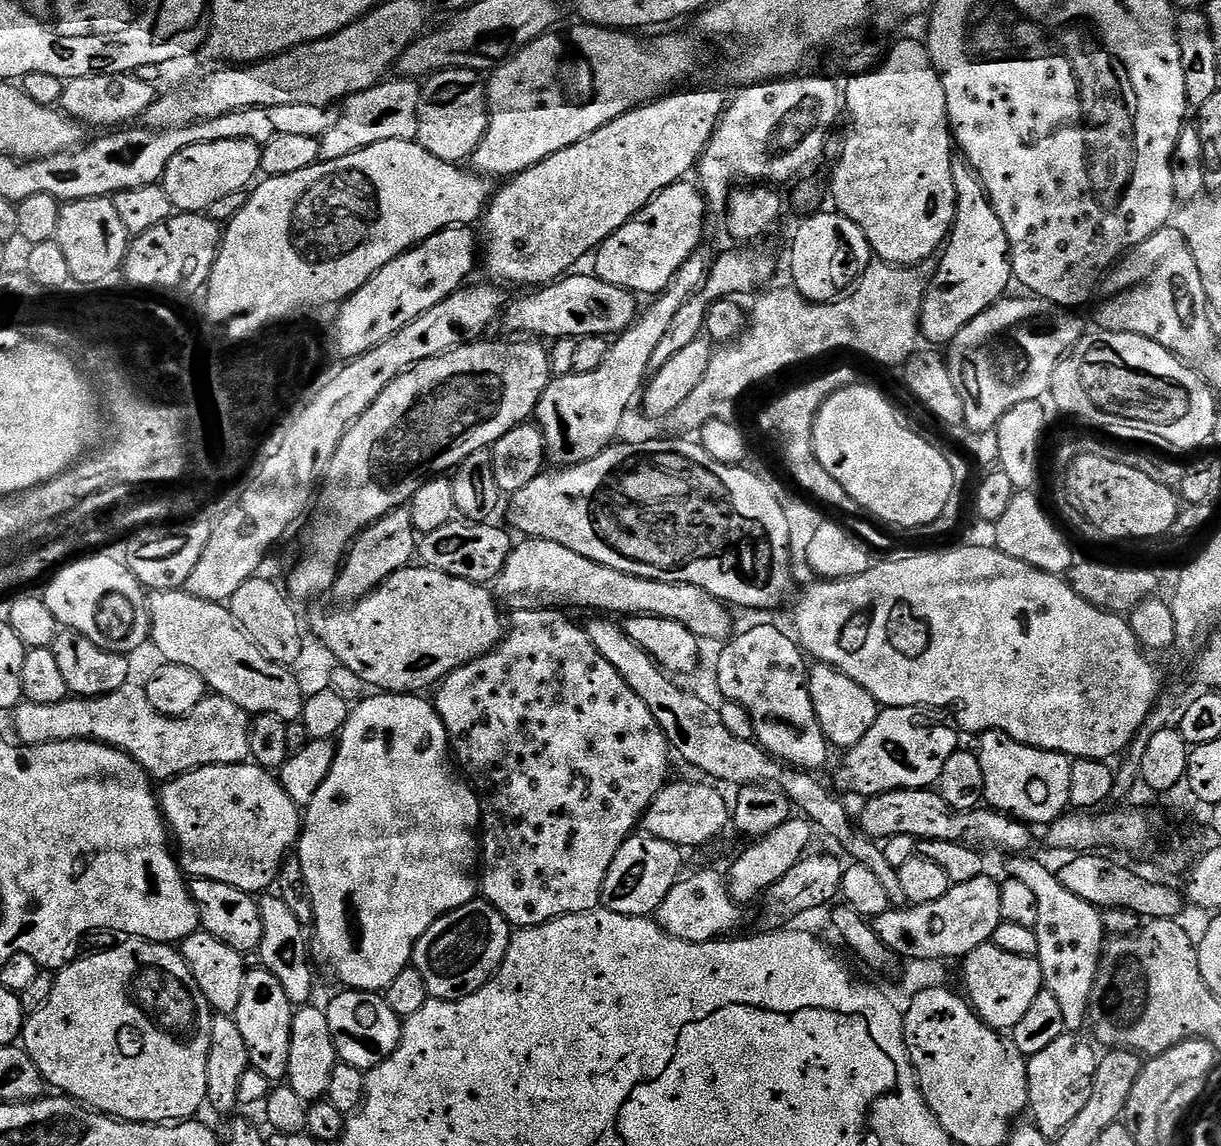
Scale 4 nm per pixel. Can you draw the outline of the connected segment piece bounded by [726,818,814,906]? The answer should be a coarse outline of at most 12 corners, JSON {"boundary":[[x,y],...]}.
{"boundary":[[793,818],[770,830],[726,872],[744,906],[786,878],[809,851],[814,825]]}

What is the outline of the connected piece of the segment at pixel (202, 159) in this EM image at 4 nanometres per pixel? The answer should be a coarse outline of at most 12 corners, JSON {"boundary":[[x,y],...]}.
{"boundary":[[261,145],[186,146],[162,181],[177,213],[204,214],[245,191]]}

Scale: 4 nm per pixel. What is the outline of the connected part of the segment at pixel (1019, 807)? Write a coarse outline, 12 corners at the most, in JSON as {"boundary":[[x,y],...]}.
{"boundary":[[979,737],[983,803],[1029,825],[1069,811],[1072,760]]}

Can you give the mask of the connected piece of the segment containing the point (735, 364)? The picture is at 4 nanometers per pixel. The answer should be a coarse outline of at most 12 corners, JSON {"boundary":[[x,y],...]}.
{"boundary":[[873,259],[855,291],[755,297],[739,340],[668,417],[732,420],[755,384],[827,352],[899,369],[929,277]]}

